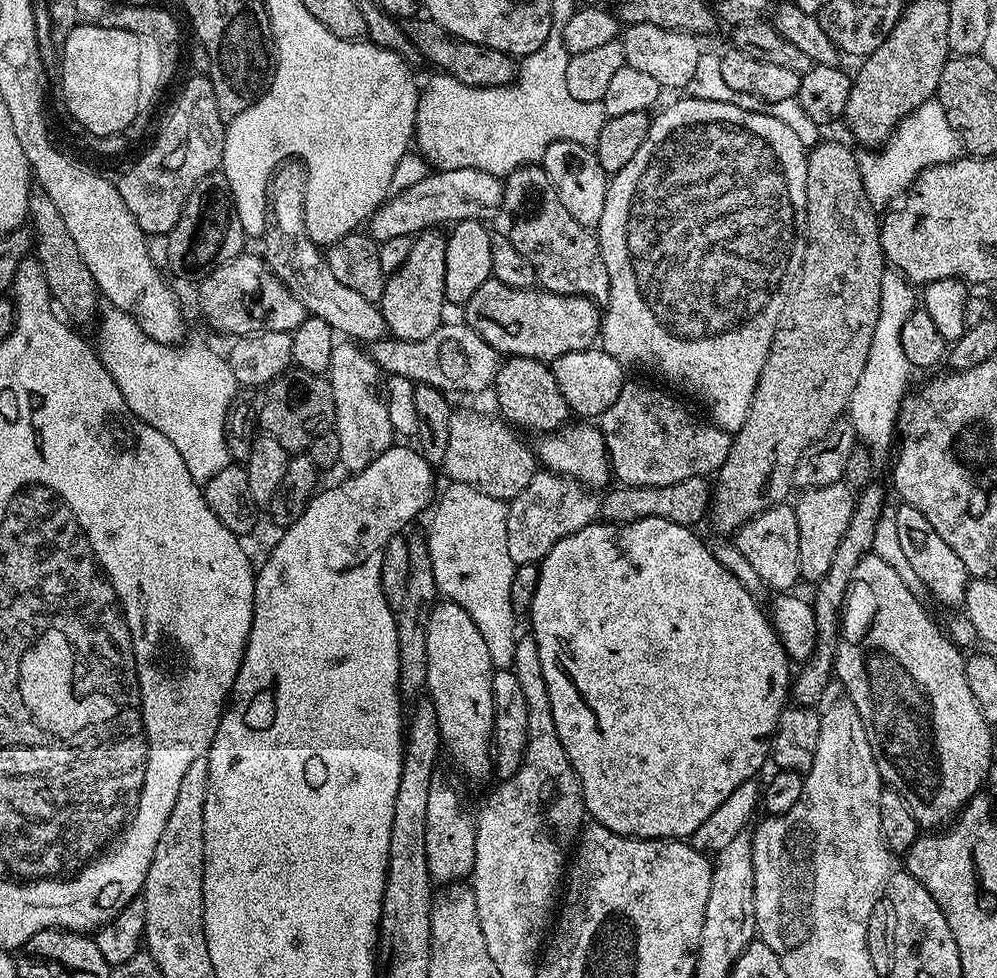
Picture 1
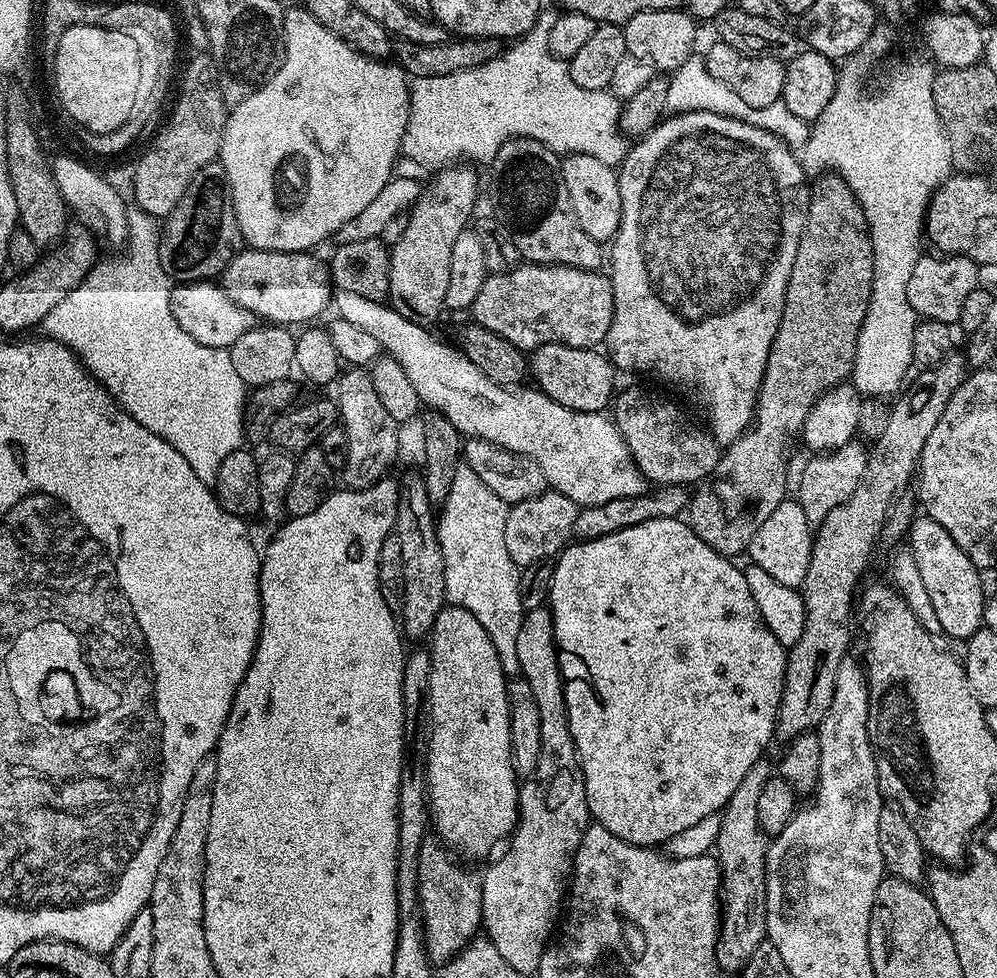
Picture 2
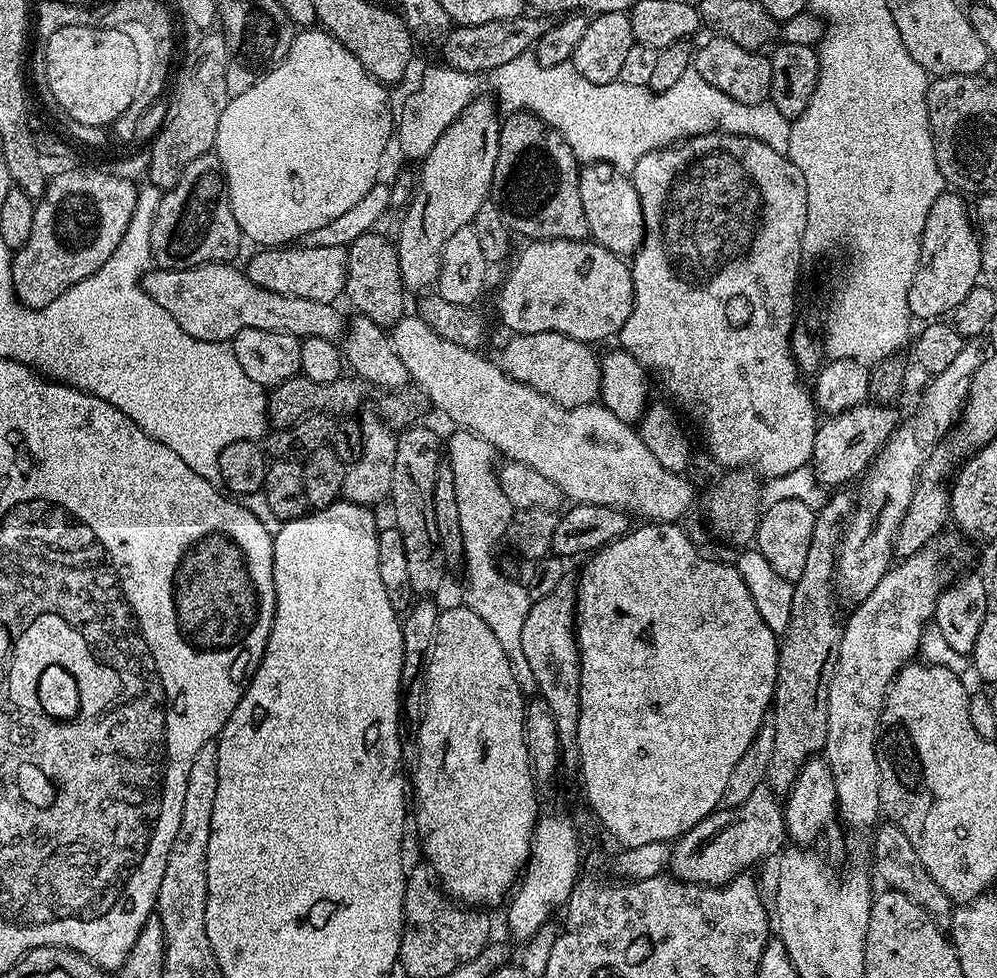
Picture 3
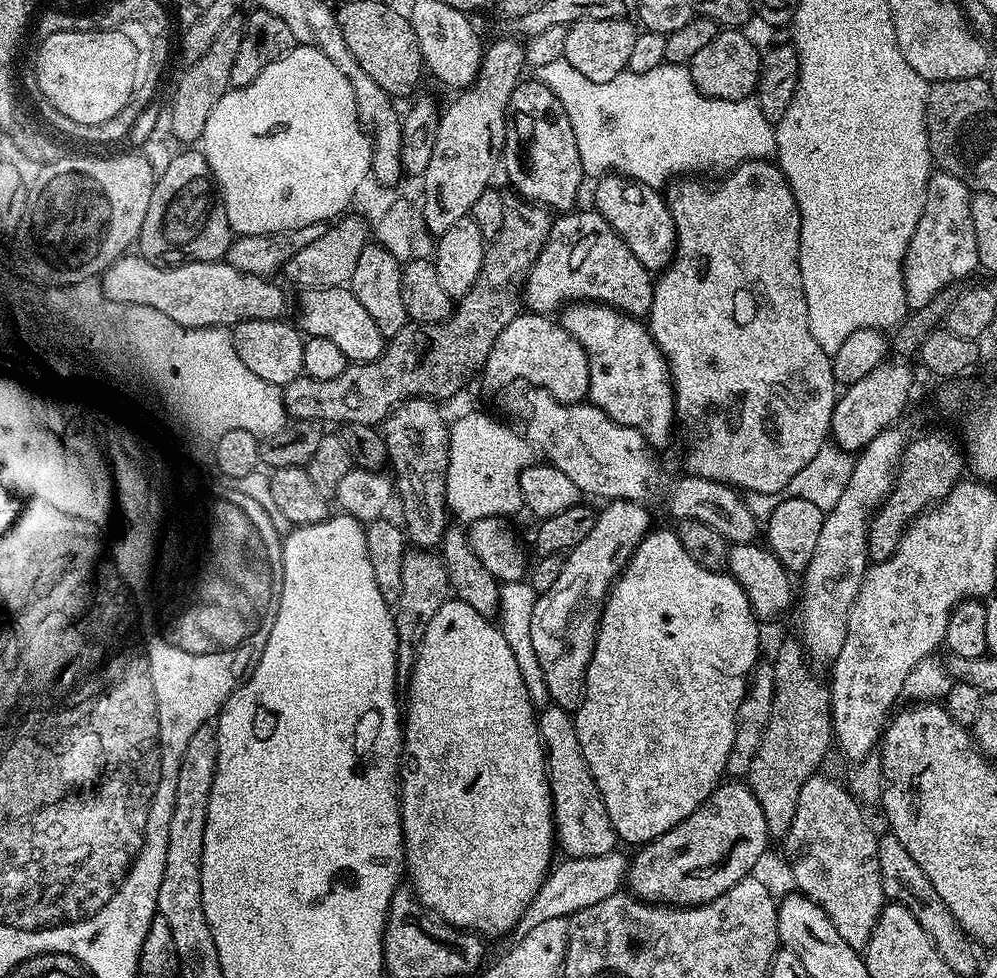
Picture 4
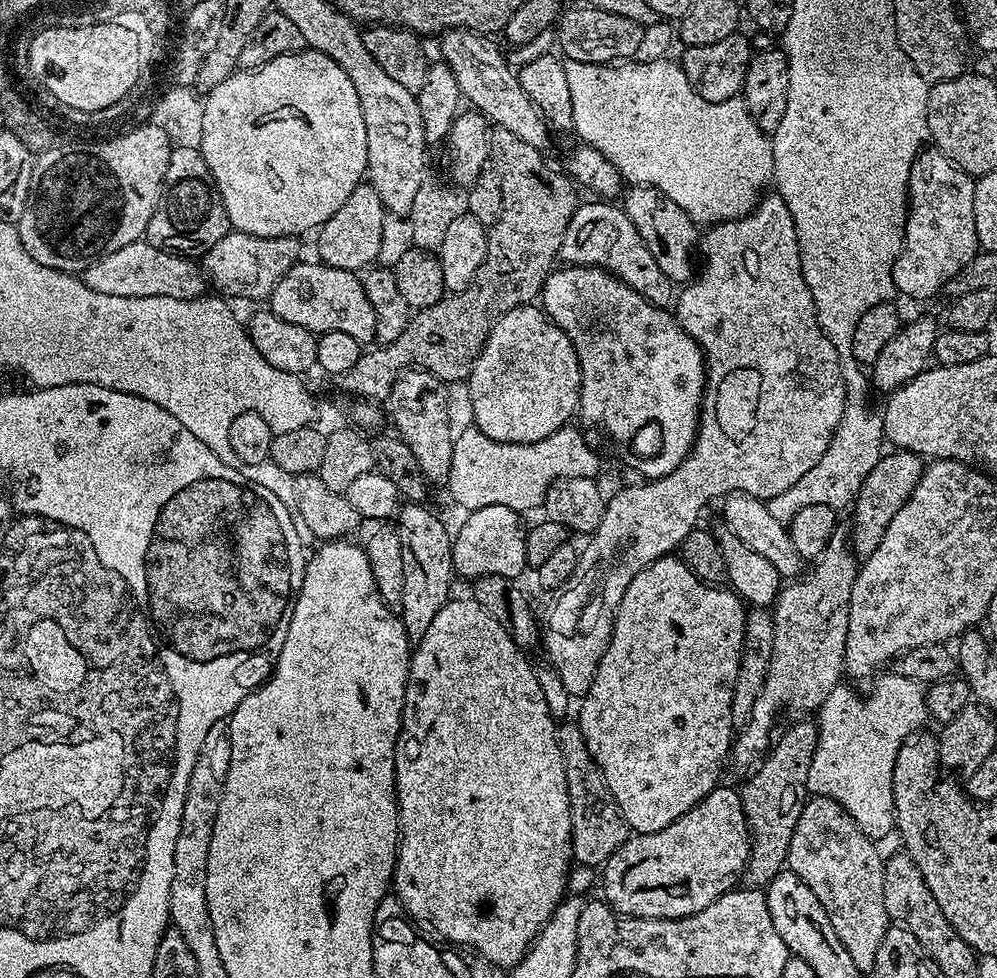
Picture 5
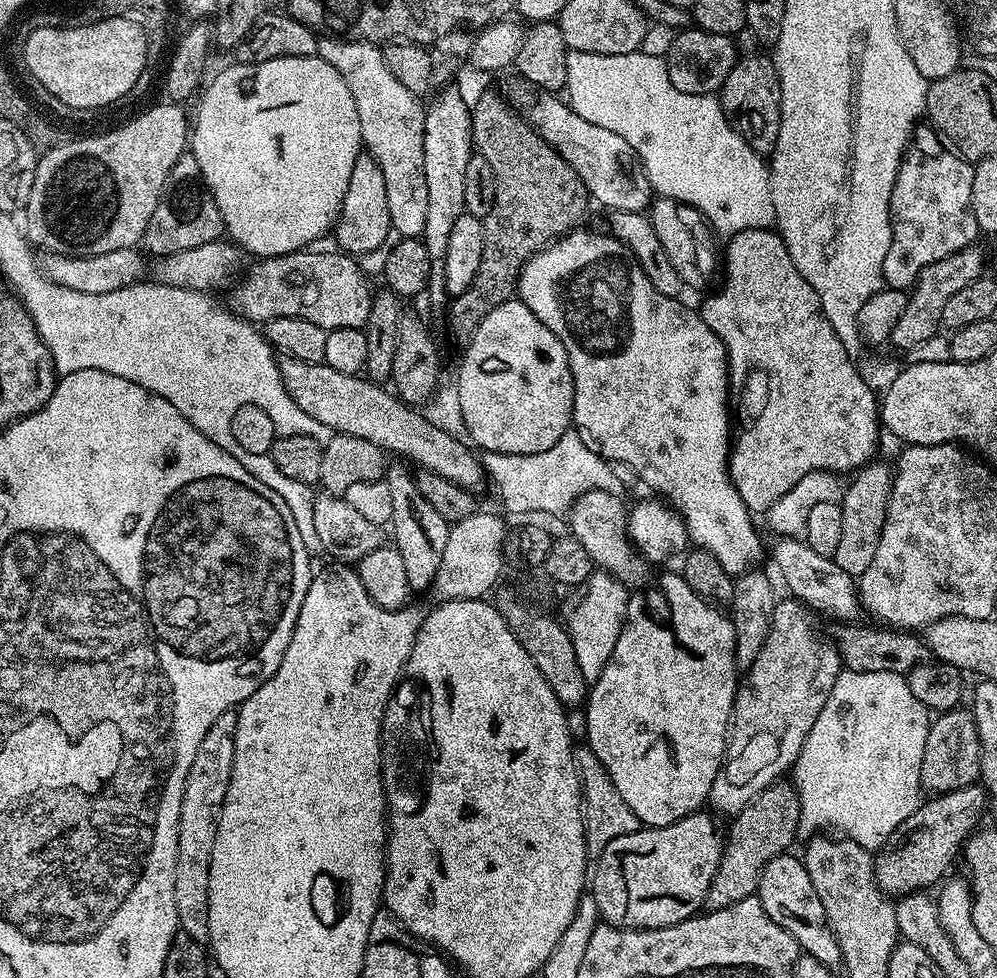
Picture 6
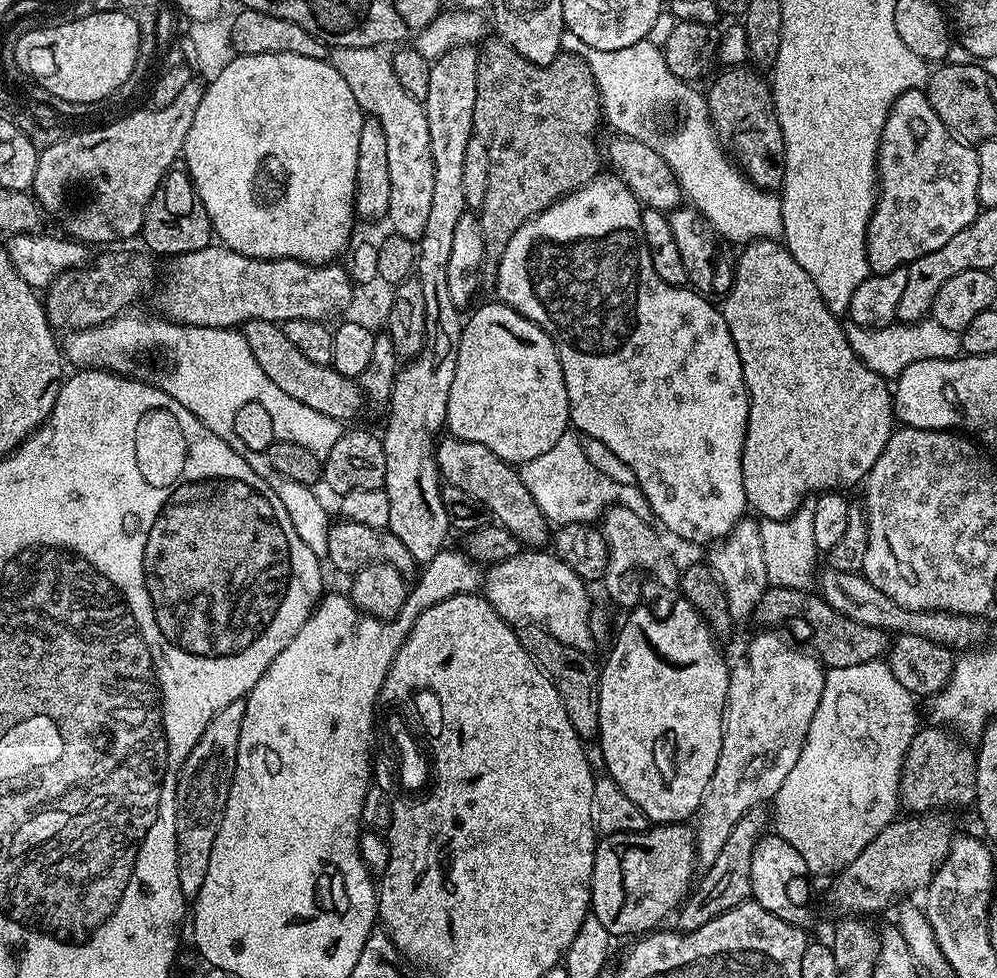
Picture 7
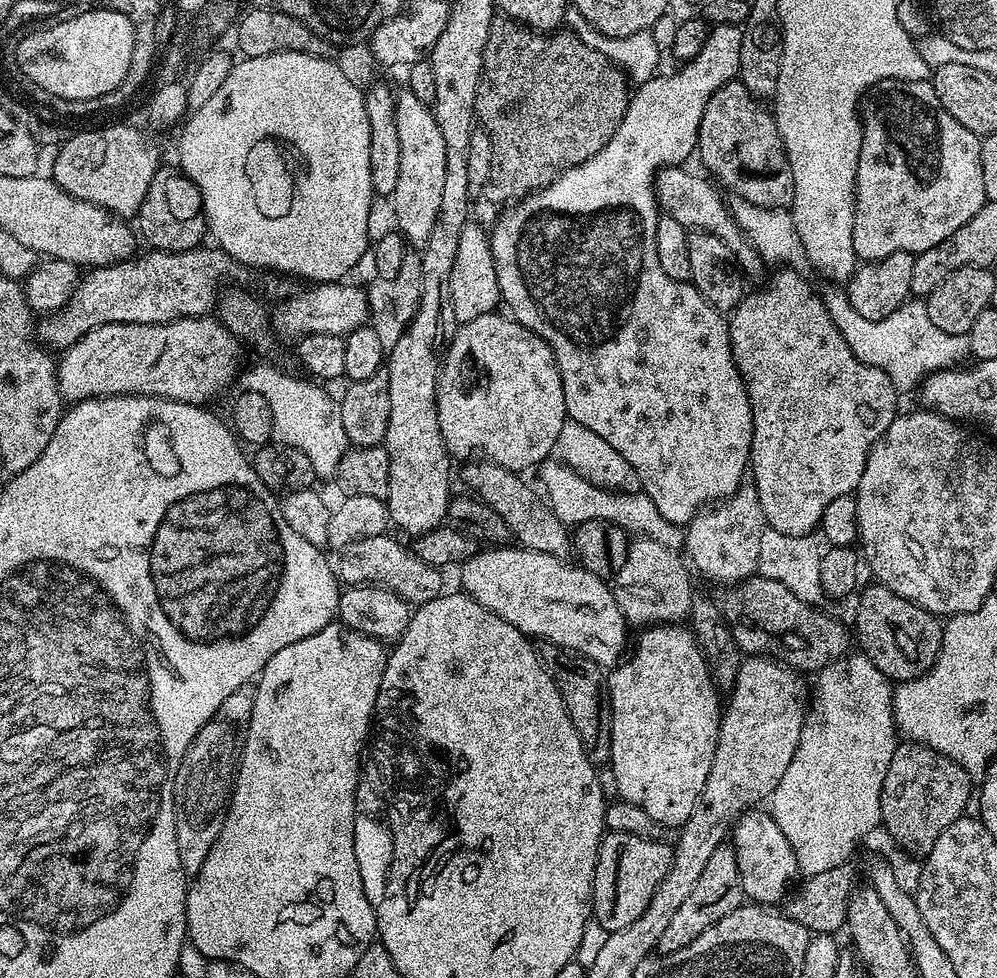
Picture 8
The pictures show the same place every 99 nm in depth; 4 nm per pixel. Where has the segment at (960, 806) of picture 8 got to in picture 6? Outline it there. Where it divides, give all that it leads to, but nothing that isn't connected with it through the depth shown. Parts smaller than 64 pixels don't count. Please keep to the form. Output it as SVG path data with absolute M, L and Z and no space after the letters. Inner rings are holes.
M957 706L950 712L939 713L928 725L926 746L924 747L922 762L920 763L920 783L927 791L929 788L929 793L943 794L945 792L953 792L959 788L965 788L967 784L979 781L980 739L978 738L978 730L971 711L964 709L963 712L962 709L963 707Z

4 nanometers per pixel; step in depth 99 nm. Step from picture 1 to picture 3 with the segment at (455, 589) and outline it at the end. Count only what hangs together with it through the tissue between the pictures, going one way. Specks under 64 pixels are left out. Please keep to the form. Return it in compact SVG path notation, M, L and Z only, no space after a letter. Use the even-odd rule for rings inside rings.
M463 430L453 431L453 436L446 440L446 463L450 470L454 470L454 491L458 493L458 526L462 526L462 542L464 543L464 558L462 569L464 568L464 600L463 607L474 610L486 626L498 638L498 643L502 645L502 650L506 650L506 658L510 658L510 670L514 670L514 682L518 682L521 692L525 697L532 698L537 695L534 673L530 671L530 665L526 654L522 654L522 626L526 623L526 614L531 610L534 601L528 597L528 589L523 583L511 580L508 576L500 573L500 568L496 565L496 547L502 544L505 539L508 523L512 521L514 511L510 498L502 494L500 477L498 475L498 452L492 444L483 440L480 436L475 436L472 432Z

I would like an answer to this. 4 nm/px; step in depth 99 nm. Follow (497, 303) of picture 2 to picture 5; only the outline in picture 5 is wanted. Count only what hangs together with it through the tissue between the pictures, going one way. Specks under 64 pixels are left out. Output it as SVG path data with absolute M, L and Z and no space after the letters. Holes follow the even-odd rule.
M596 202L600 204L581 203L570 218L570 226L566 226L566 238L562 238L559 259L568 266L585 268L603 268L617 276L622 283L630 286L642 298L660 308L668 308L674 300L674 281L658 266L654 254L646 246L642 234L630 222L623 207L612 202Z

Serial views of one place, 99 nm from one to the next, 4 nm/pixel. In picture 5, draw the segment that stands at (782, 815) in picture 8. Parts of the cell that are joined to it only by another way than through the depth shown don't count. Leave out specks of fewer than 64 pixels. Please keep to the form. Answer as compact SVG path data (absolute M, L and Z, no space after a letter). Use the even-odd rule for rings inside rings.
M895 674L884 677L880 685L873 690L869 700L863 700L854 689L847 688L846 684L836 684L818 709L820 720L818 719L816 752L812 756L808 788L817 796L828 796L838 802L871 840L880 842L883 841L883 836L888 836L891 832L893 835L896 828L893 780L901 749L923 729L920 727L930 720L926 692L916 681Z

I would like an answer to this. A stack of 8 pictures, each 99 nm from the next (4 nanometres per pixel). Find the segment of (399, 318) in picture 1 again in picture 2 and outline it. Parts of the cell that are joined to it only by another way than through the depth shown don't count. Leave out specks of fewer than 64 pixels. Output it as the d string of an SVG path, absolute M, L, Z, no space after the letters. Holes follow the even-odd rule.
M464 162L439 169L423 185L420 196L407 213L408 221L402 238L391 245L388 294L396 311L406 317L429 322L428 320L434 319L439 312L445 311L446 285L450 282L450 250L454 250L454 238L458 238L458 234L462 234L469 227L473 219L472 211L476 208L476 195L480 192L480 180L476 177L475 170L477 171L475 167Z

